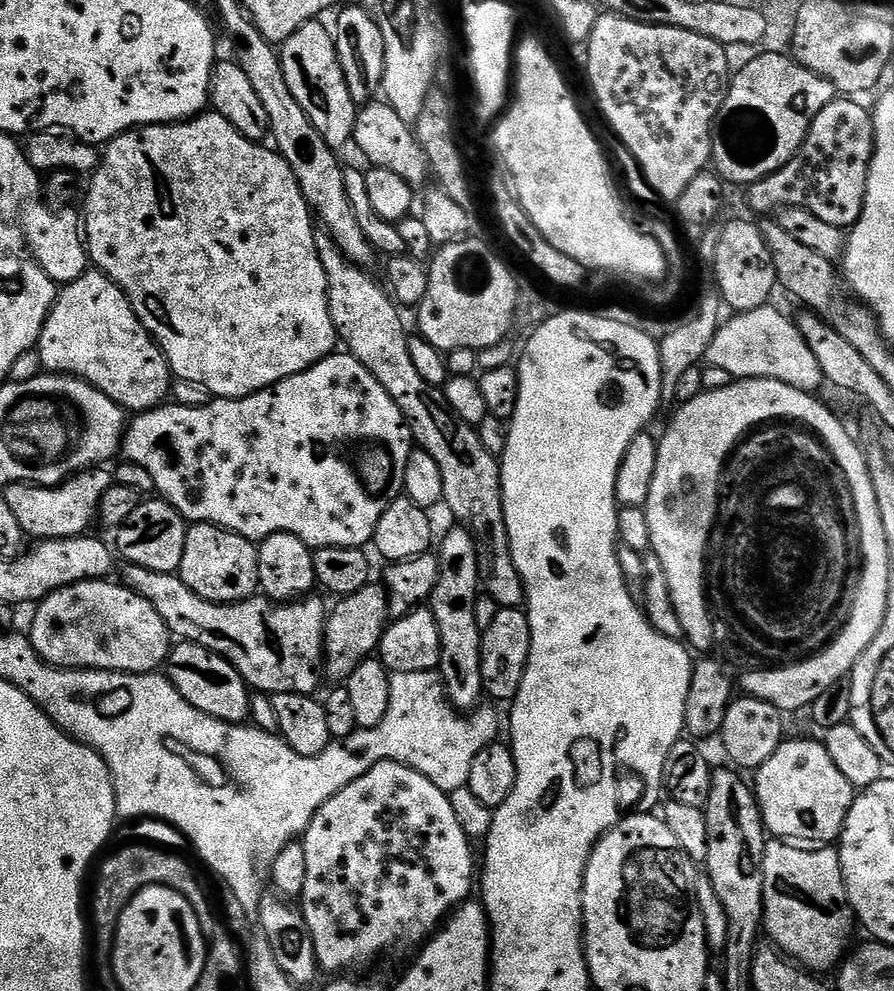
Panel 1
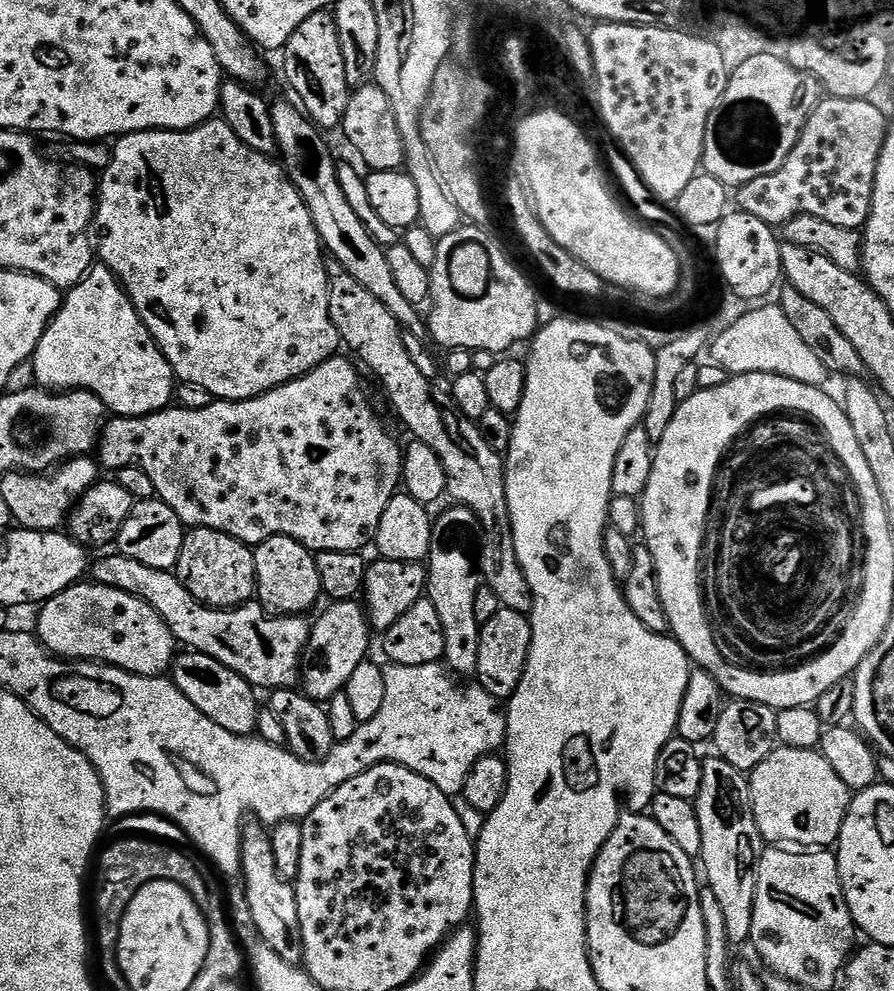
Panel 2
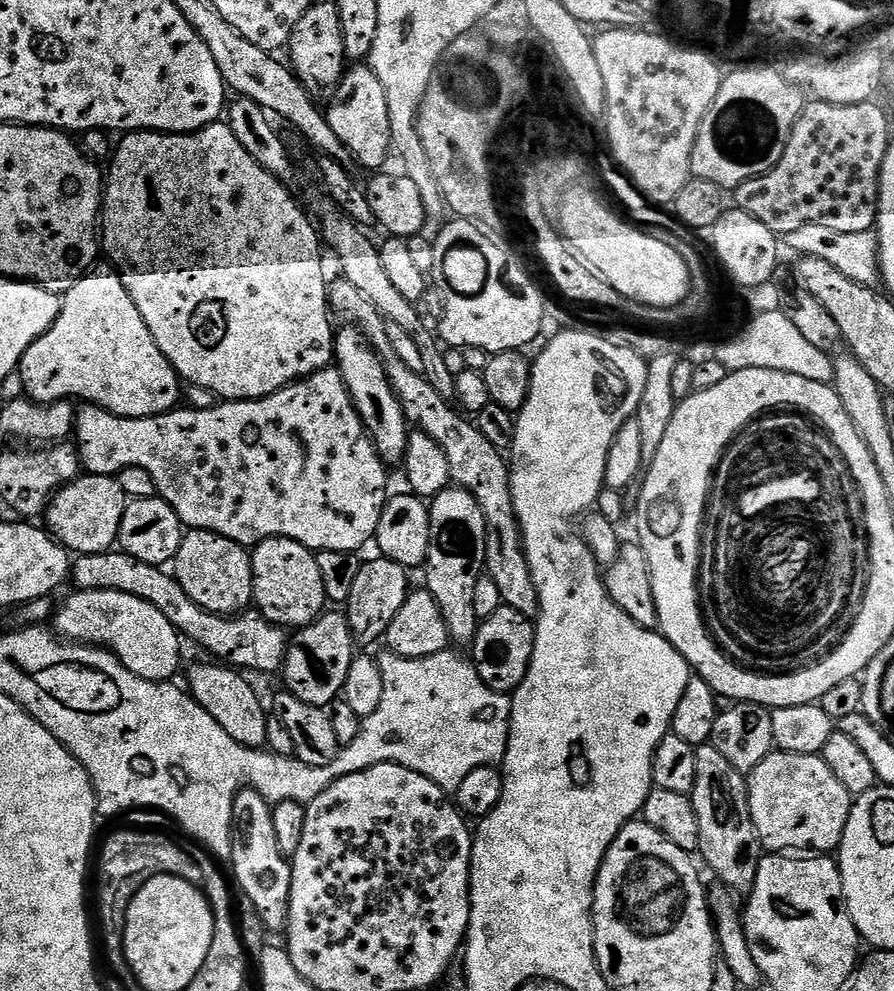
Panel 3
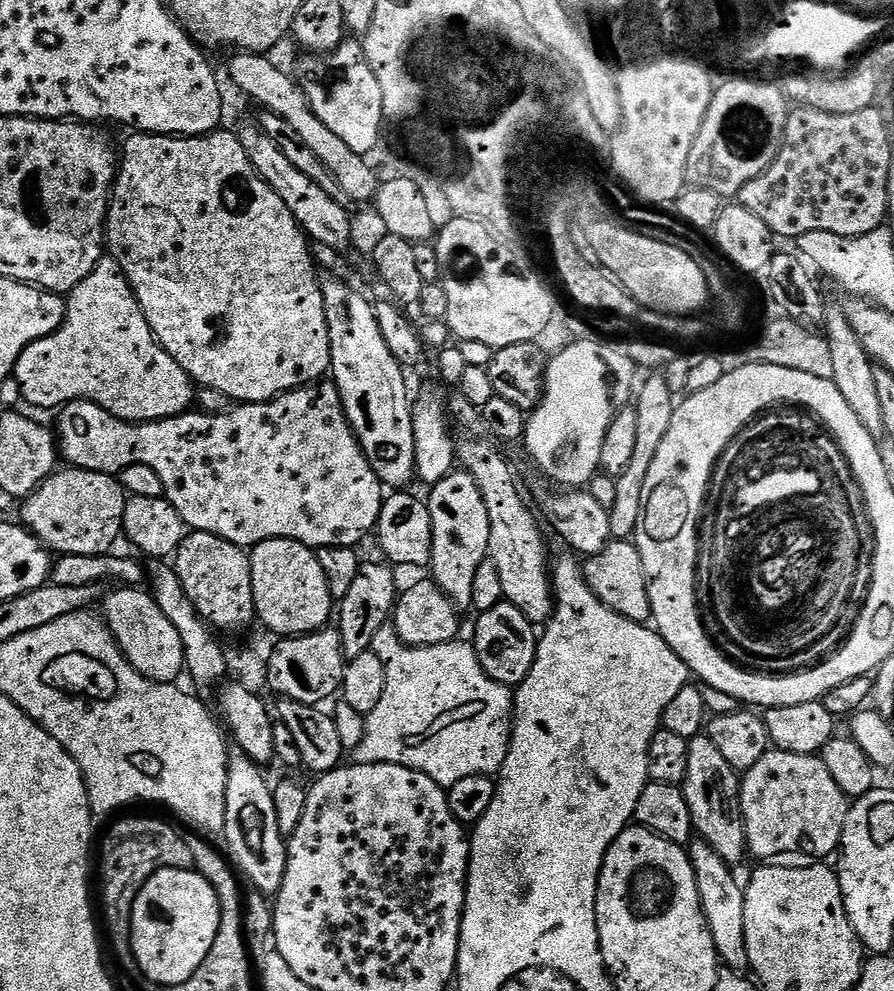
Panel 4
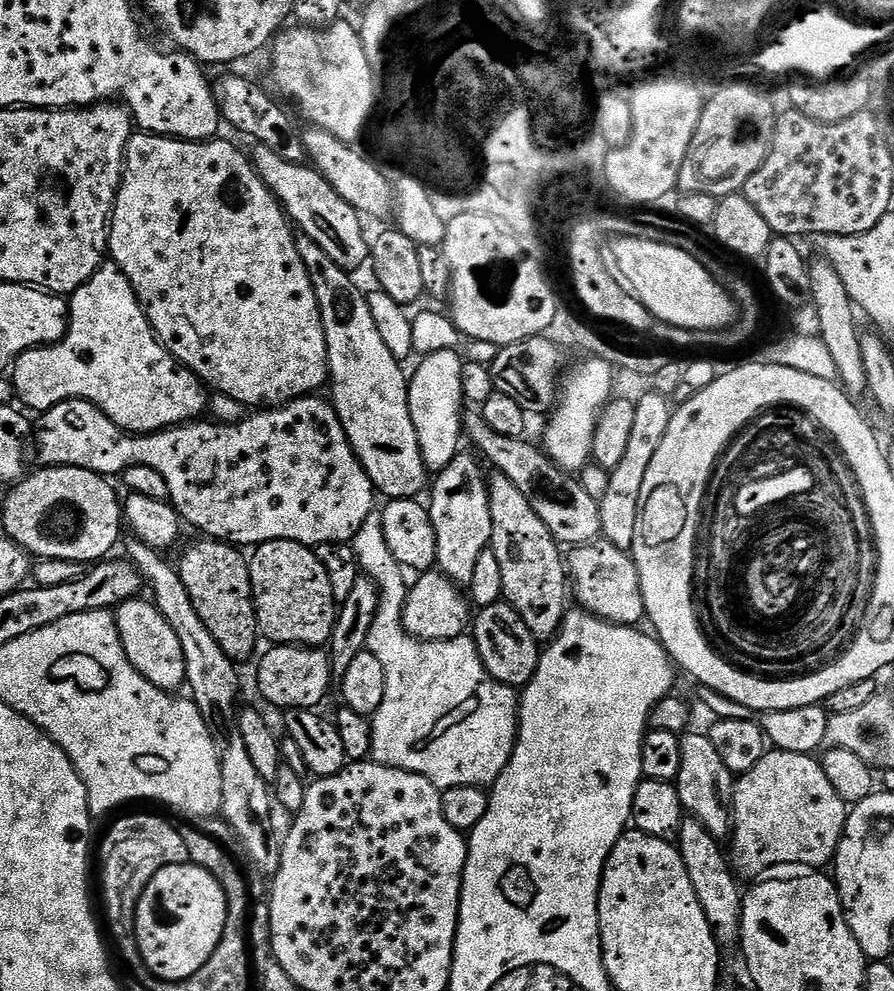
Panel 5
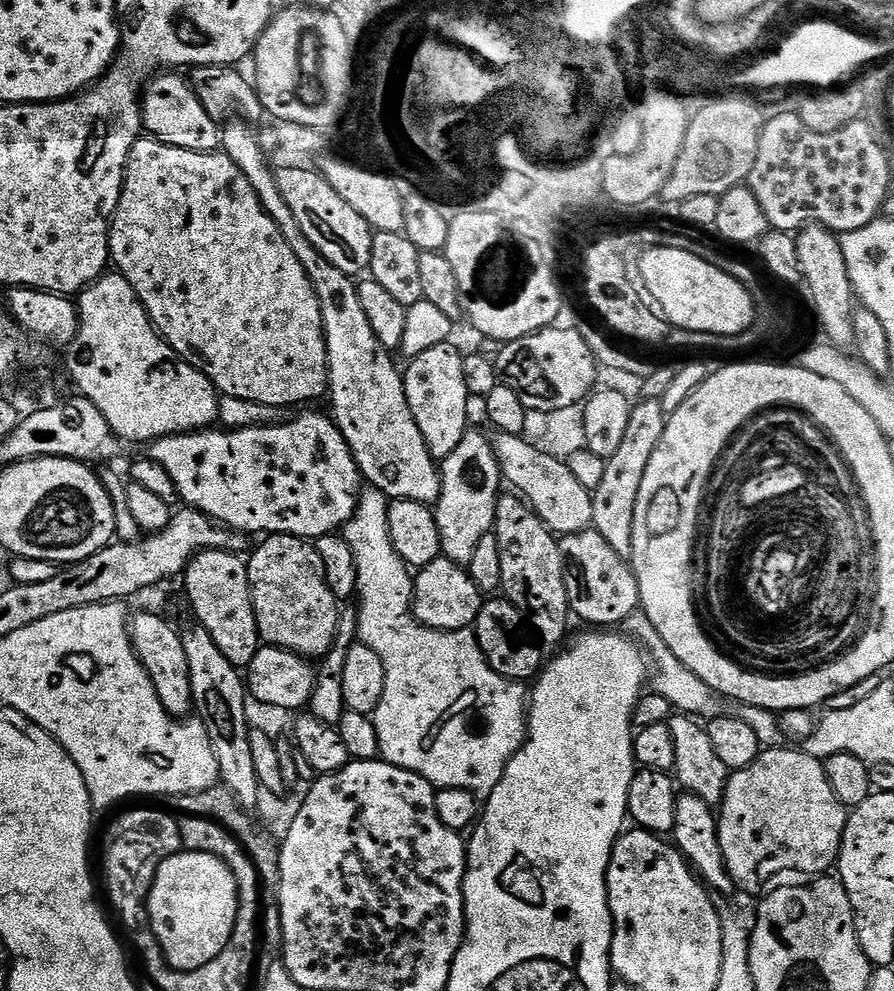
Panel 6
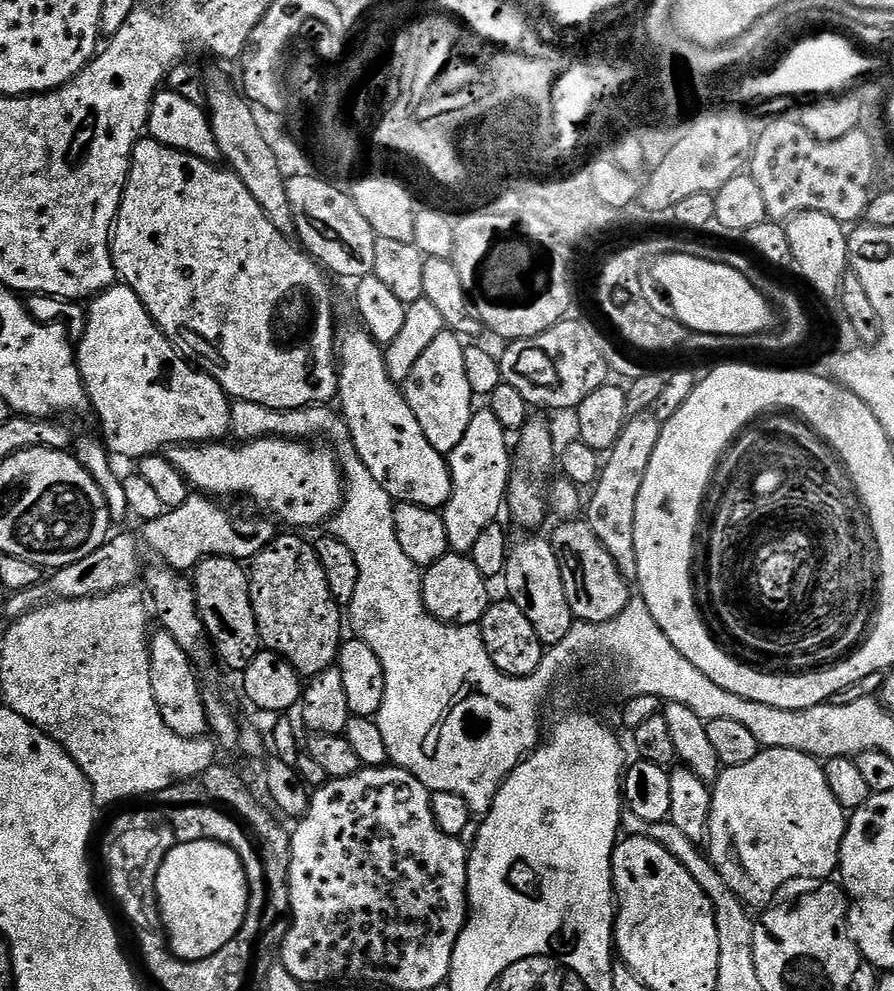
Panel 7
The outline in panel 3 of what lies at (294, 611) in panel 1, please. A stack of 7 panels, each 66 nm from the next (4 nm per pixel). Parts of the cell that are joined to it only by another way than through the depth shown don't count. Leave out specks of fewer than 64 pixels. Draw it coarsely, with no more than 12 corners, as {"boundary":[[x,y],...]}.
{"boundary":[[123,550],[77,555],[82,592],[134,594],[234,669],[283,669],[289,633],[208,612],[175,575]]}

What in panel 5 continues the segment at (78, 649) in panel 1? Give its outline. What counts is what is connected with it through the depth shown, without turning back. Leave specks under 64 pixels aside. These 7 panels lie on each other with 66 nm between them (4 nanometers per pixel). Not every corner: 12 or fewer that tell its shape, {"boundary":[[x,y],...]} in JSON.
{"boundary":[[151,599],[114,609],[134,670],[164,692],[186,684],[186,658]]}

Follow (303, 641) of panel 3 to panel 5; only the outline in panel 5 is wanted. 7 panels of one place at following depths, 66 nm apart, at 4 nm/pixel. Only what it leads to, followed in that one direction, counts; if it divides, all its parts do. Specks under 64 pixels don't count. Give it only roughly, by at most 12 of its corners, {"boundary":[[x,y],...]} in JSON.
{"boundary":[[278,644],[257,663],[274,706],[319,709],[333,687],[329,653]]}

